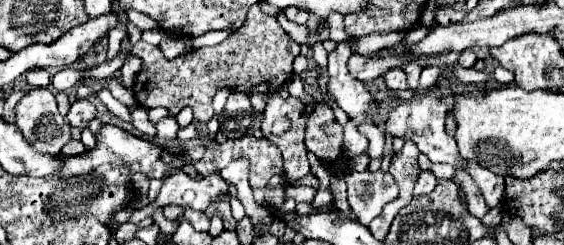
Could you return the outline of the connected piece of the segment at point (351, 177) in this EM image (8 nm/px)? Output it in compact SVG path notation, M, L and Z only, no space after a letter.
M346 172L347 200L352 212L366 227L382 208L398 198L398 184L384 172Z

